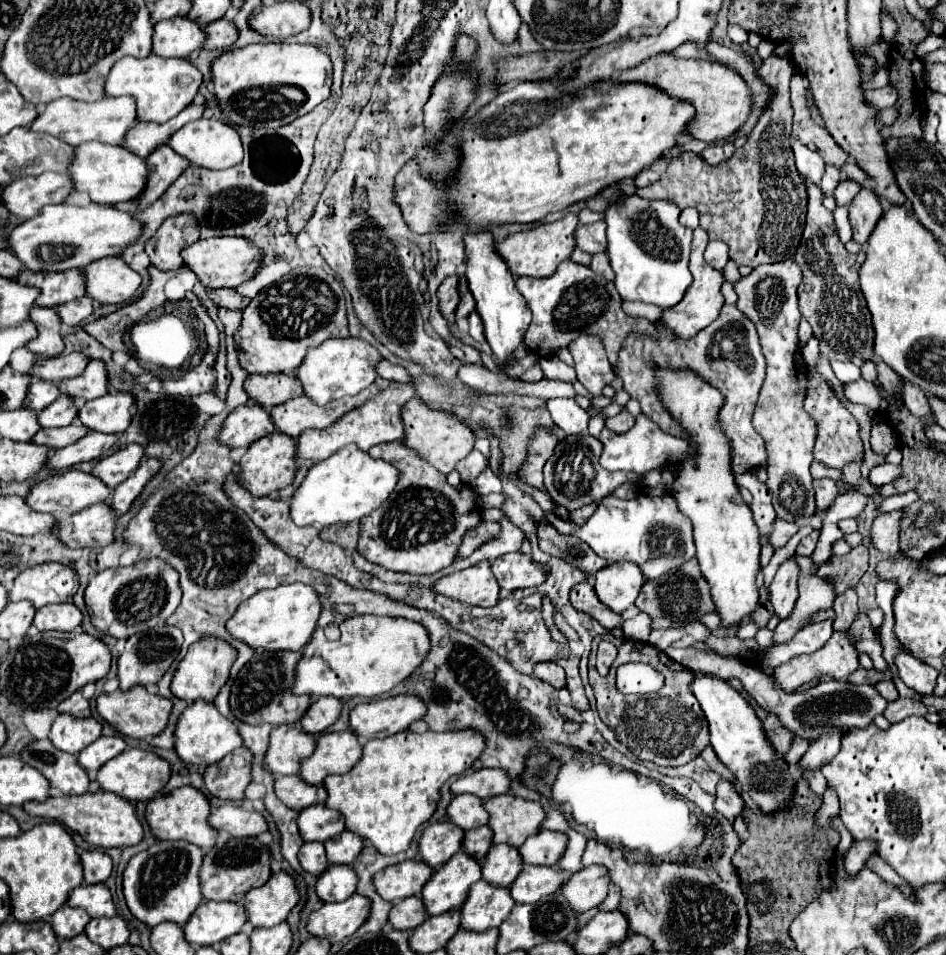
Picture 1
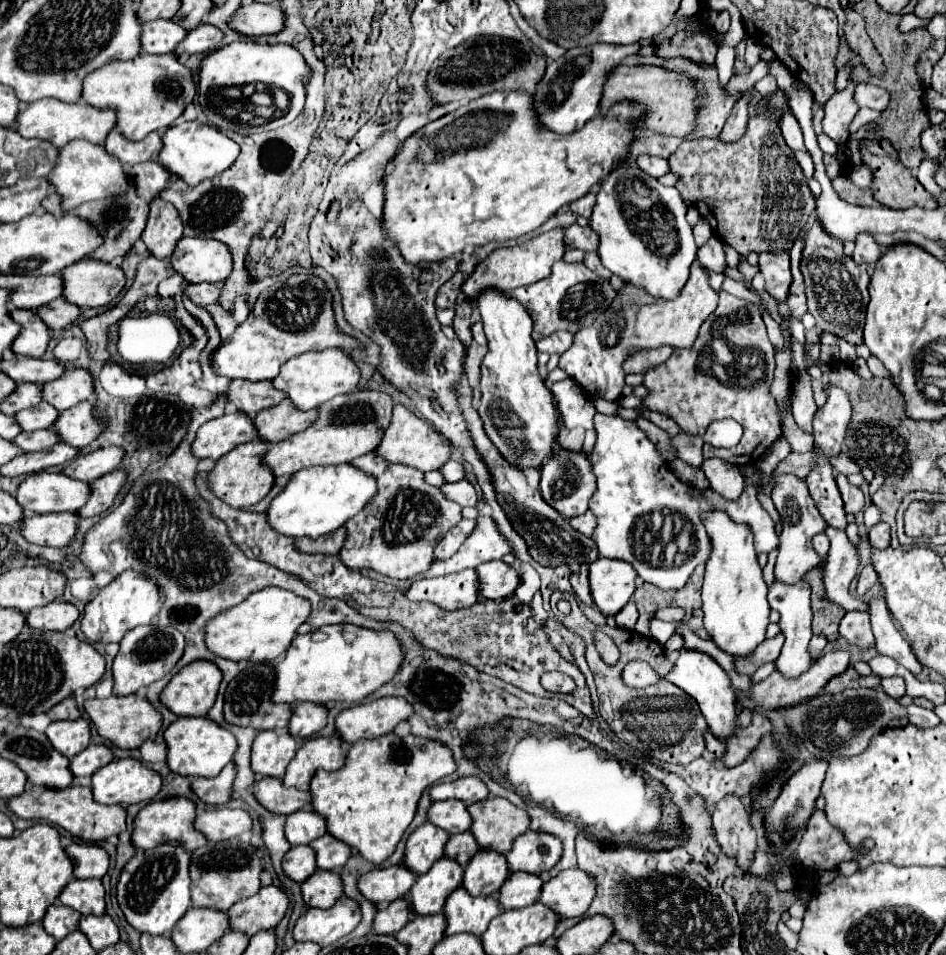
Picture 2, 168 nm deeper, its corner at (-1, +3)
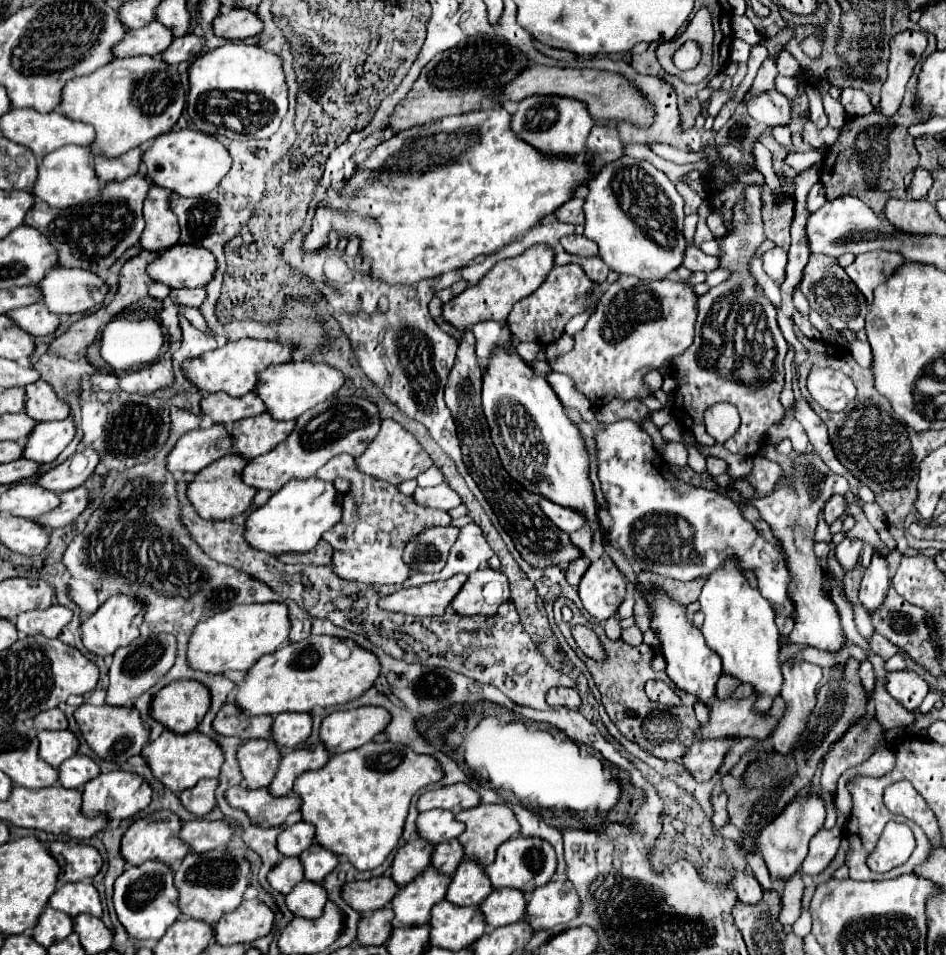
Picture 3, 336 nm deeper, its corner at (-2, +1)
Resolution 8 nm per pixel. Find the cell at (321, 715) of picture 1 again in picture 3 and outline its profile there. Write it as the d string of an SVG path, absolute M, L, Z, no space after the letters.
M280 713L274 717L272 739L280 747L296 747L310 737L312 715L310 713Z

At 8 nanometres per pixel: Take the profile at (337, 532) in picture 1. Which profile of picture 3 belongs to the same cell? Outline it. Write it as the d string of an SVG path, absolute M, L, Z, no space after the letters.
M324 539L322 541L318 541L318 545L310 551L310 553L284 553L282 557L278 555L278 559L282 559L284 563L306 563L306 565L330 565L332 563L332 553L334 553L334 549L332 549L332 545L330 543L326 543Z

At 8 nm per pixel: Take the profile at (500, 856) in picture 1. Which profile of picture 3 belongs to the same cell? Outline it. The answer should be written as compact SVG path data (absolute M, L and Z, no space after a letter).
M464 859L462 865L458 865L456 873L452 875L452 883L446 893L446 899L462 907L480 905L492 891L494 887L488 875L484 873L484 865L472 859Z

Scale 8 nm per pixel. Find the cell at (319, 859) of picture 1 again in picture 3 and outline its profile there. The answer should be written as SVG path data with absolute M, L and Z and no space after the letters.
M284 857L280 861L280 865L276 865L270 873L268 873L268 881L270 885L280 891L280 893L290 893L300 881L304 879L304 867L300 857Z

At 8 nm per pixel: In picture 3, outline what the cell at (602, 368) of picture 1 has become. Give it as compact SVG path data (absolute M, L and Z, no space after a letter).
M620 275L606 289L586 327L574 335L574 349L552 361L550 367L574 377L578 389L582 389L594 405L608 403L614 397L644 397L650 391L642 383L642 377L658 369L664 361L682 355L692 345L698 299L698 293L686 281L664 279L646 283L638 277Z

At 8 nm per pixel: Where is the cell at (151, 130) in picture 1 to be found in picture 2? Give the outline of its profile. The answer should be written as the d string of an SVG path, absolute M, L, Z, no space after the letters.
M113 129L105 141L105 151L109 151L109 155L121 159L123 165L137 165L137 163L155 159L157 153L161 151L161 147L163 147L163 141L161 141L161 133L157 133L157 131L149 133L141 141L133 143L133 141L125 139L117 129Z

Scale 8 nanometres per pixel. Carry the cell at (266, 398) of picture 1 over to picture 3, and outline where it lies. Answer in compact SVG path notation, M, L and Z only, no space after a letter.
M250 391L242 397L230 397L228 393L212 393L202 399L202 413L212 417L214 423L232 425L234 421L260 415L266 411L266 405L260 401L256 391Z

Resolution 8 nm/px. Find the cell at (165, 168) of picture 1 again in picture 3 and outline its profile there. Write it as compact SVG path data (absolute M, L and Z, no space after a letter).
M136 173L124 181L106 183L100 197L82 205L54 209L44 201L38 201L26 215L26 225L40 229L46 237L50 237L50 241L54 241L54 245L58 245L60 267L80 267L94 273L104 273L128 247L138 243L144 229L142 203L150 187L152 183L148 177L144 173Z

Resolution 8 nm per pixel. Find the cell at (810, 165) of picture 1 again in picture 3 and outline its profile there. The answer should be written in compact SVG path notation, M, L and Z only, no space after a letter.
M770 89L770 93L748 101L748 115L768 127L784 127L790 123L790 101L776 89Z

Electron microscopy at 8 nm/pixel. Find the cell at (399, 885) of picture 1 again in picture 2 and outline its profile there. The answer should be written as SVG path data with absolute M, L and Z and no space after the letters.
M393 865L385 869L373 869L361 875L357 887L367 901L381 905L381 903L391 903L395 899L401 899L411 889L415 879L417 877L403 865Z

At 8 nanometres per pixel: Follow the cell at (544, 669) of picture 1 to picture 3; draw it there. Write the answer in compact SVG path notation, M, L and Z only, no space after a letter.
M552 687L546 701L552 707L580 707L580 695L574 687Z

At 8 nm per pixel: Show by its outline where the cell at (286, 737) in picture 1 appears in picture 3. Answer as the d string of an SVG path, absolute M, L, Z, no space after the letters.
M250 739L238 749L238 761L248 789L268 787L278 771L282 753L274 739Z

